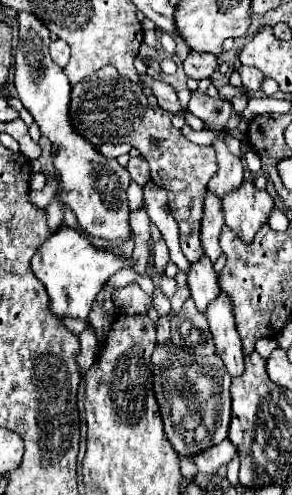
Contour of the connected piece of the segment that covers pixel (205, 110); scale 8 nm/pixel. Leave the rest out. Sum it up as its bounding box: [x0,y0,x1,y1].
[188,92,232,129]

